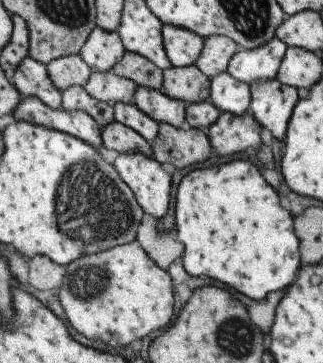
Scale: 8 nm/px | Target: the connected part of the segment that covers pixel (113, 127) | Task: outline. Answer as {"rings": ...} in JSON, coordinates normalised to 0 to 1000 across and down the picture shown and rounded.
{"rings":[[[356,331],[313,355],[316,399],[350,419],[433,419],[471,430],[471,402],[427,364]]]}

